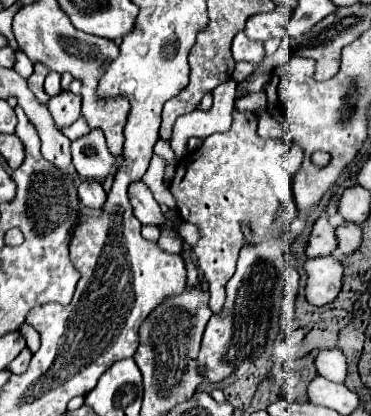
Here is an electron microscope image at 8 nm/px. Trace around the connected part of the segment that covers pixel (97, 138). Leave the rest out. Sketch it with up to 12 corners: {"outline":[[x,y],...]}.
{"outline":[[98,129],[72,143],[72,163],[80,177],[102,181],[118,171]]}

